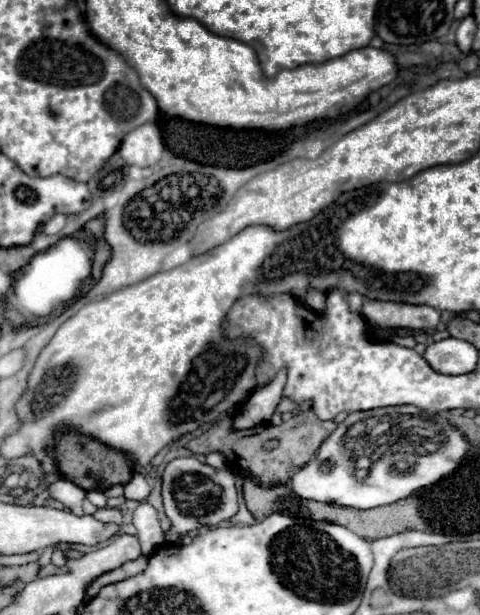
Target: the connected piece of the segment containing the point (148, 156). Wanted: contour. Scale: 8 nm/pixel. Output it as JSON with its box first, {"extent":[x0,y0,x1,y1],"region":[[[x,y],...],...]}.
{"extent":[119,124,165,166],"region":[[[143,124],[135,130],[131,130],[121,146],[119,154],[129,166],[155,166],[163,154],[165,146],[161,140],[161,132],[155,124]]]}

